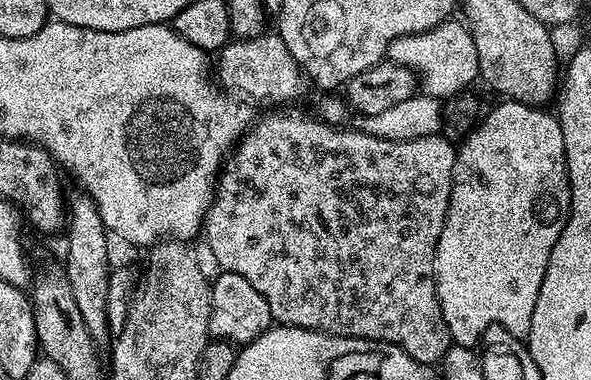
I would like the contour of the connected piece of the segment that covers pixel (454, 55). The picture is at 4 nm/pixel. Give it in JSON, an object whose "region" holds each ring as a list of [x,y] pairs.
{"region":[[[447,20],[436,28],[425,30],[419,34],[400,36],[390,41],[386,50],[386,58],[397,66],[407,66],[413,70],[420,90],[427,98],[445,100],[453,94],[461,94],[475,81],[479,81],[478,57],[476,44],[472,40],[469,29],[461,21]]]}

